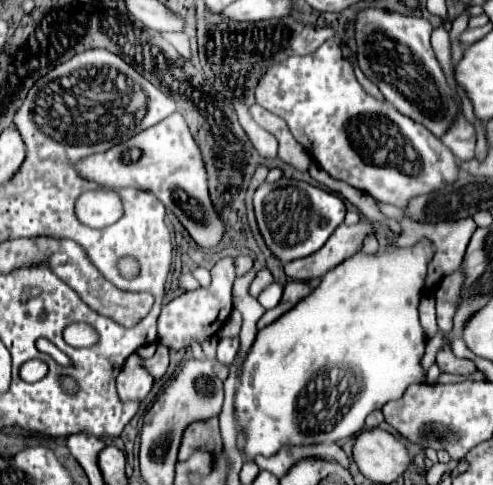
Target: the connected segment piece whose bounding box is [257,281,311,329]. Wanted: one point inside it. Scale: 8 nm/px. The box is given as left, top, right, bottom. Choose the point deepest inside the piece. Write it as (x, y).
(294, 292)

